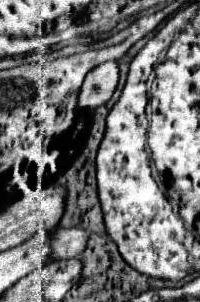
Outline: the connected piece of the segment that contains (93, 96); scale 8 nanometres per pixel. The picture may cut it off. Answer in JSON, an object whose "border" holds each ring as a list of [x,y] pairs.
{"border":[[[107,61],[95,67],[87,77],[79,93],[79,109],[95,109],[111,99],[119,83],[119,63]]]}

